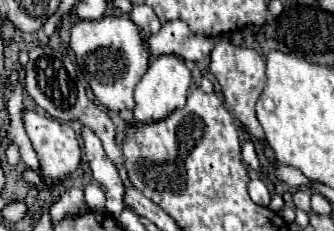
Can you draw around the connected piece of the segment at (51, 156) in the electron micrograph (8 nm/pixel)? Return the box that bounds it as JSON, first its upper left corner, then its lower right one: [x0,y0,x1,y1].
[23,110,81,190]

